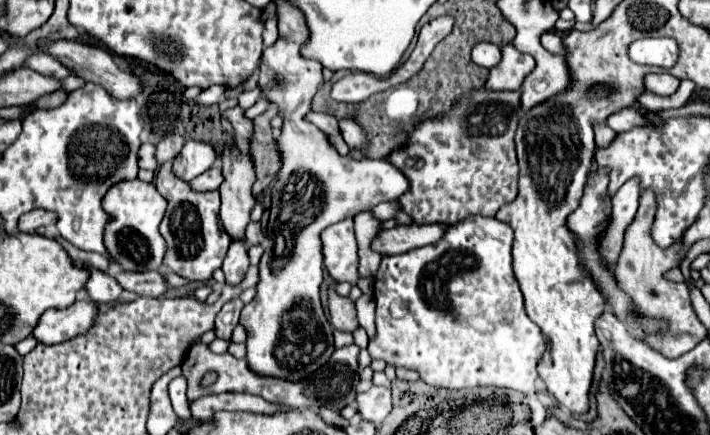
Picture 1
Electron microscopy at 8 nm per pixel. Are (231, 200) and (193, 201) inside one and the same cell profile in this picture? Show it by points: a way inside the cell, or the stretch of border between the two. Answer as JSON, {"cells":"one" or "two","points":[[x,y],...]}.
{"cells":"two","points":[[219,191],[221,194],[220,222],[226,234],[233,241]]}

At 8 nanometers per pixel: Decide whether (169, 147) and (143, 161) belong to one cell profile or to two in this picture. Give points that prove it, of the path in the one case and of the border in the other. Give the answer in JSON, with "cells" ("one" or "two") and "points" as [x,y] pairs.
{"cells":"two","points":[[155,144],[155,157],[159,165]]}

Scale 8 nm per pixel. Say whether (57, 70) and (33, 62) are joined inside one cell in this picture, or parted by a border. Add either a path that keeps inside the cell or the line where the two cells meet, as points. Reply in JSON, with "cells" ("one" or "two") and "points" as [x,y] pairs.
{"cells":"one","points":[[46,65]]}

